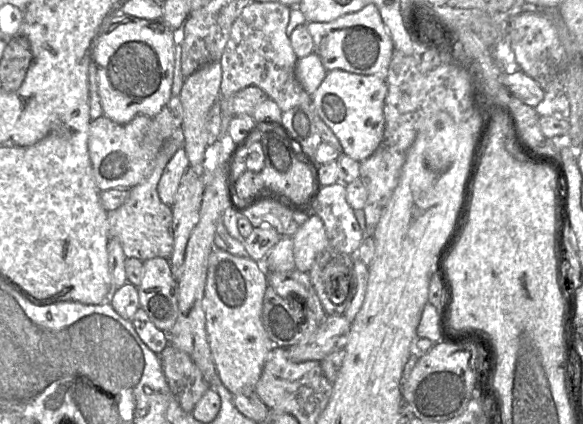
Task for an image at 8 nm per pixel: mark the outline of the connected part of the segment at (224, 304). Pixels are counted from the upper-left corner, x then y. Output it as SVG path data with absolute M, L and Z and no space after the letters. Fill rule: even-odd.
M217 247L208 258L203 297L208 344L221 383L232 394L255 391L268 355L274 347L262 322L262 306L268 286L261 262L234 256Z

